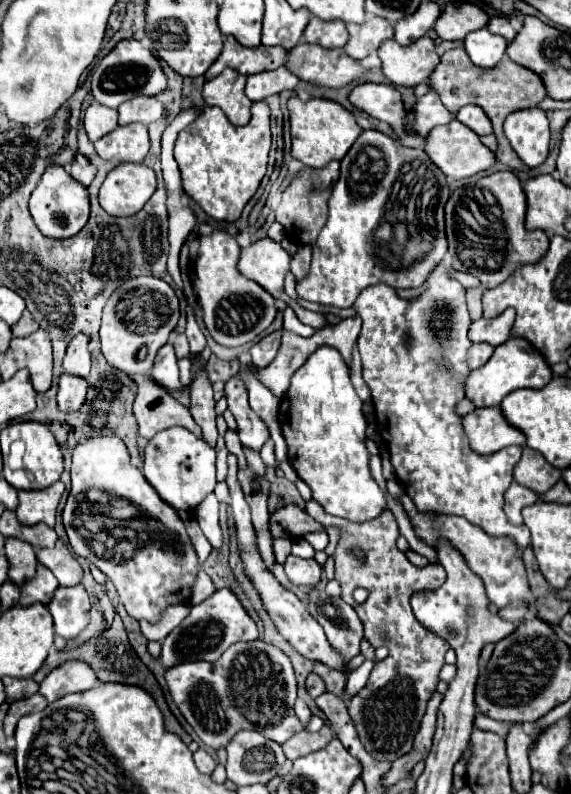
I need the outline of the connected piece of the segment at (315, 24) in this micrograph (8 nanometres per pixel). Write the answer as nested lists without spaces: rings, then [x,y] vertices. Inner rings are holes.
[[[312,16],[310,24],[304,30],[304,40],[308,44],[318,44],[322,48],[342,48],[348,42],[348,32],[344,22],[340,20],[324,22]]]

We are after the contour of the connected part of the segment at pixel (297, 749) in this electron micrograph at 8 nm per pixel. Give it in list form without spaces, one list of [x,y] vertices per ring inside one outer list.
[[[324,725],[318,732],[312,733],[308,730],[300,730],[296,732],[286,744],[282,744],[284,756],[288,760],[296,760],[304,754],[316,752],[320,748],[327,746],[333,739],[334,733],[330,726]]]

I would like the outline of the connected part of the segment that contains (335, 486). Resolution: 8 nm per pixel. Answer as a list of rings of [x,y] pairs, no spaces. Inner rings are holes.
[[[322,346],[308,358],[302,368],[294,372],[290,388],[280,406],[280,426],[288,444],[288,460],[292,468],[310,486],[312,498],[324,508],[324,512],[342,516],[352,522],[368,522],[378,518],[388,508],[386,494],[372,478],[368,466],[370,454],[366,450],[366,418],[362,414],[362,400],[350,382],[348,366],[338,350]]]

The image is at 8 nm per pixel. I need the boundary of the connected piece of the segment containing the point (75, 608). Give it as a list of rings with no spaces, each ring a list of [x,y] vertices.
[[[82,584],[72,588],[58,588],[52,600],[48,602],[48,610],[54,618],[56,634],[62,638],[74,638],[88,626],[90,600]]]

